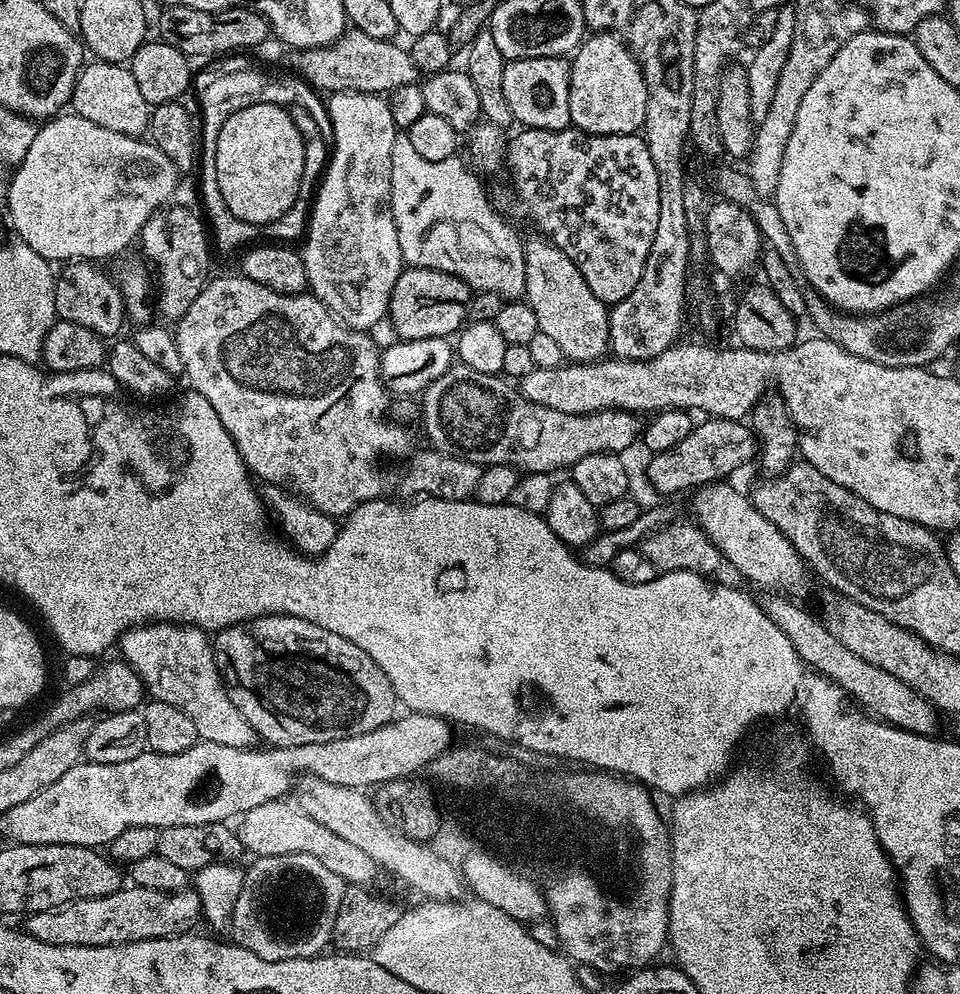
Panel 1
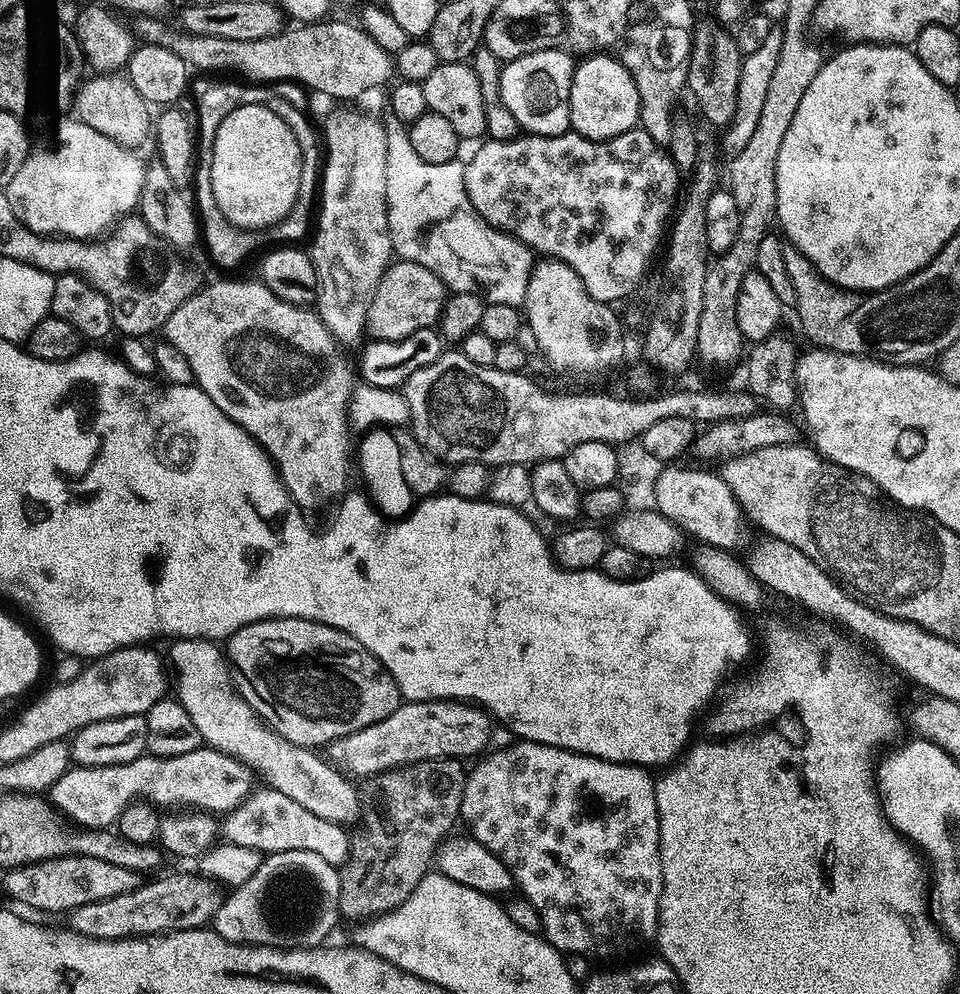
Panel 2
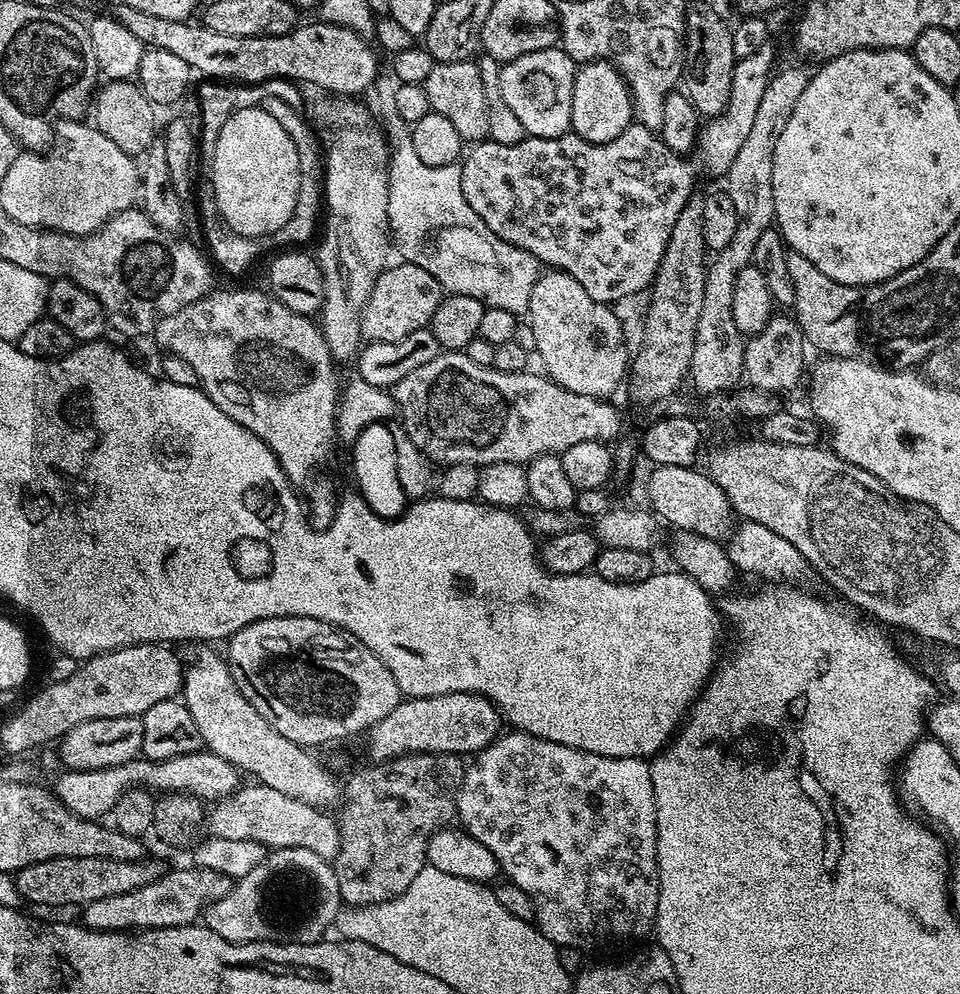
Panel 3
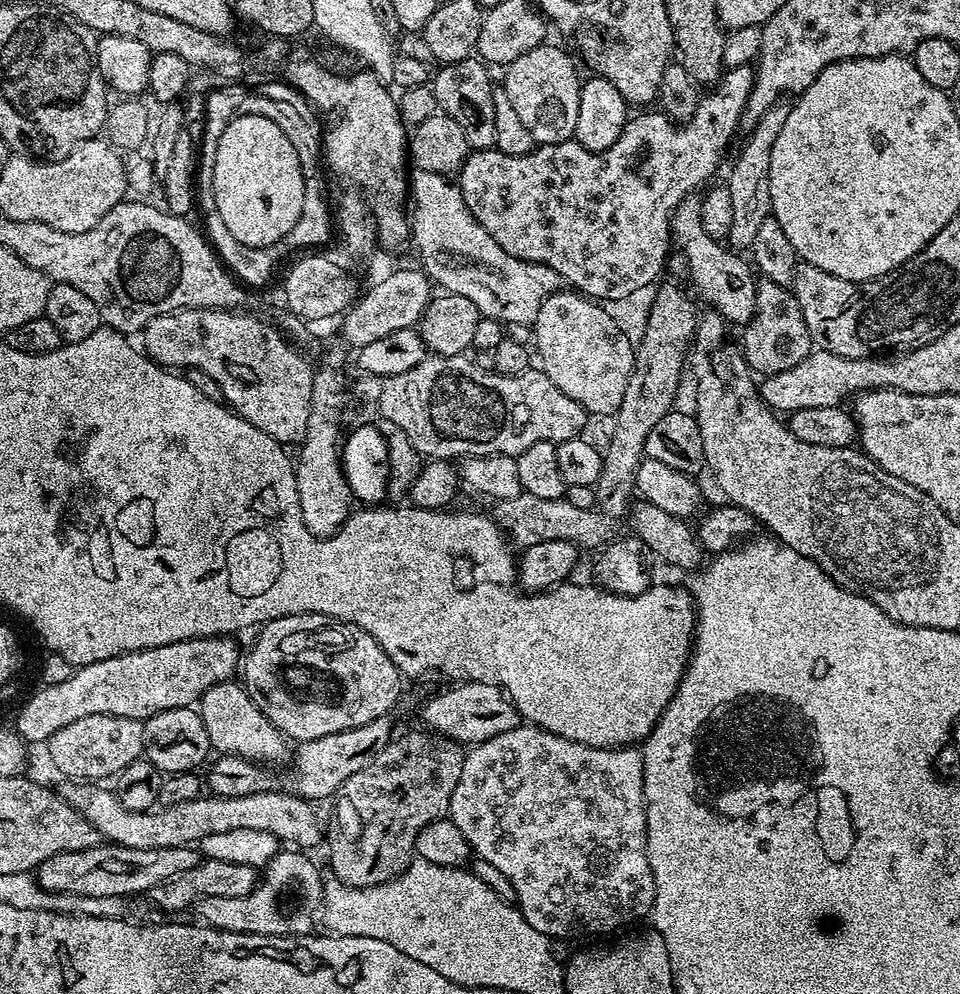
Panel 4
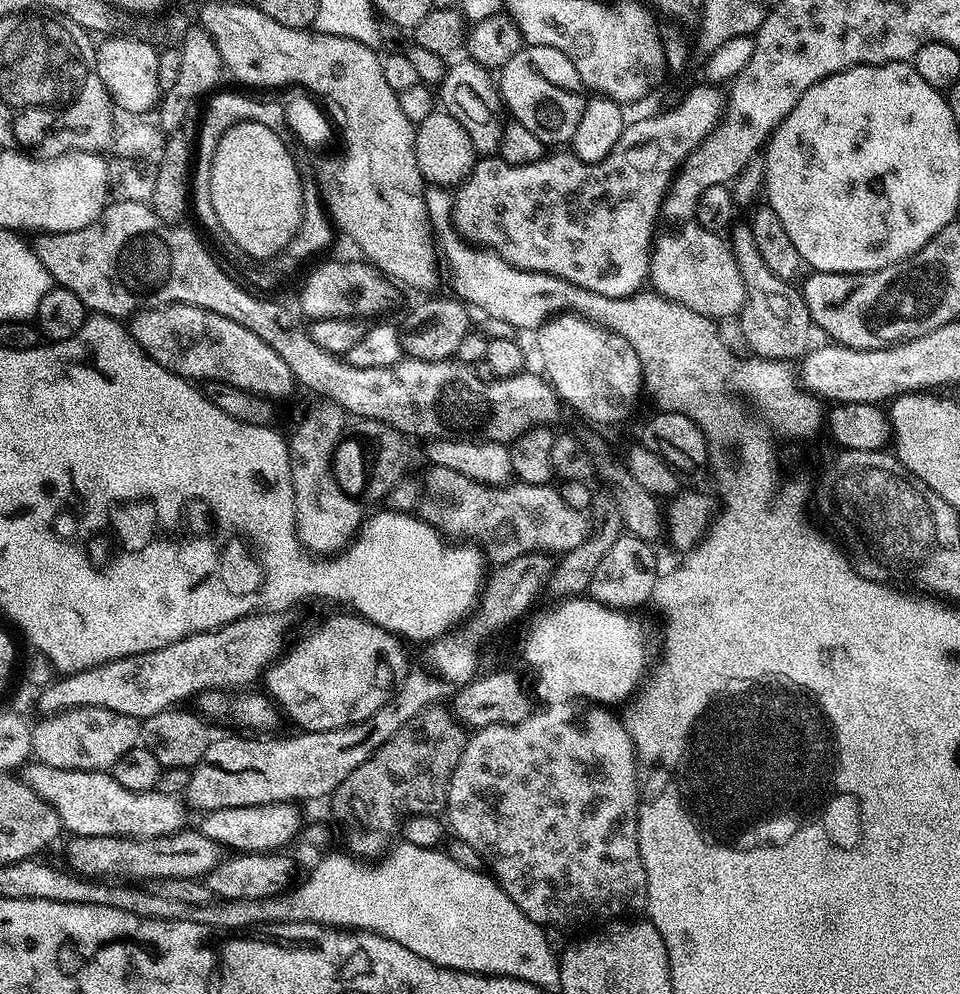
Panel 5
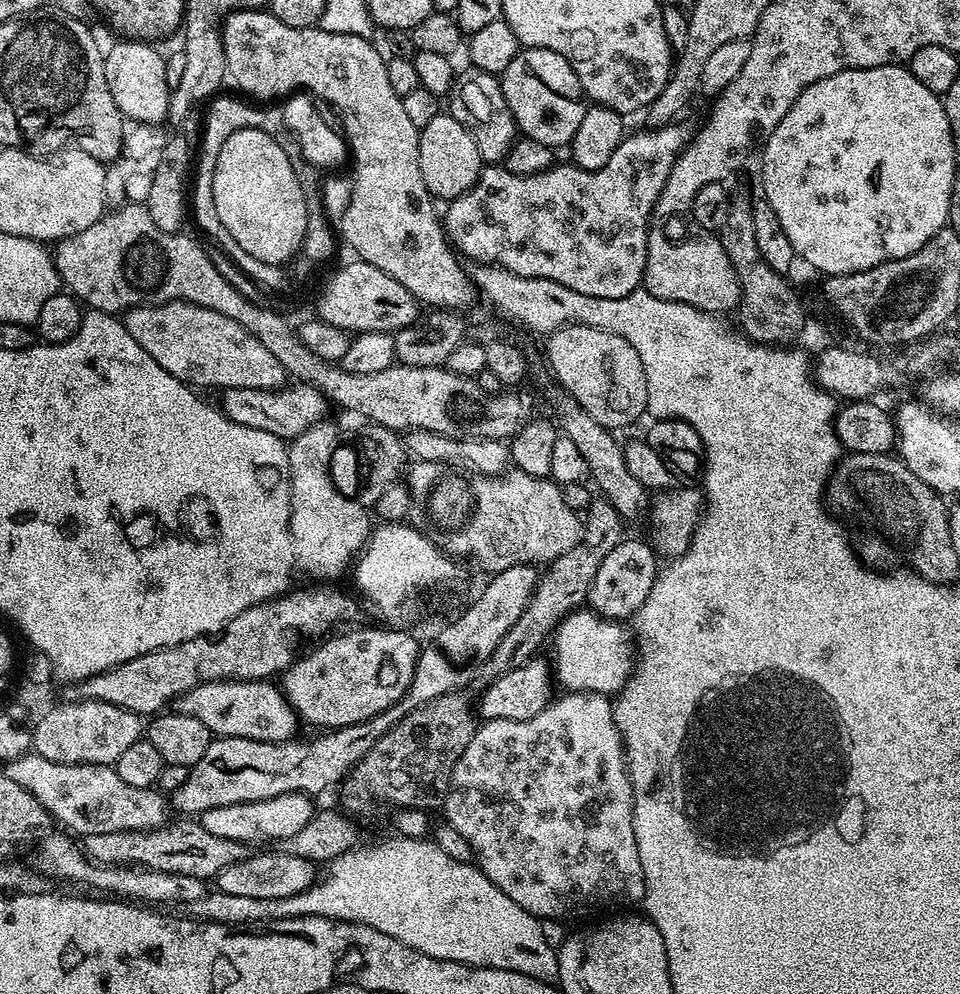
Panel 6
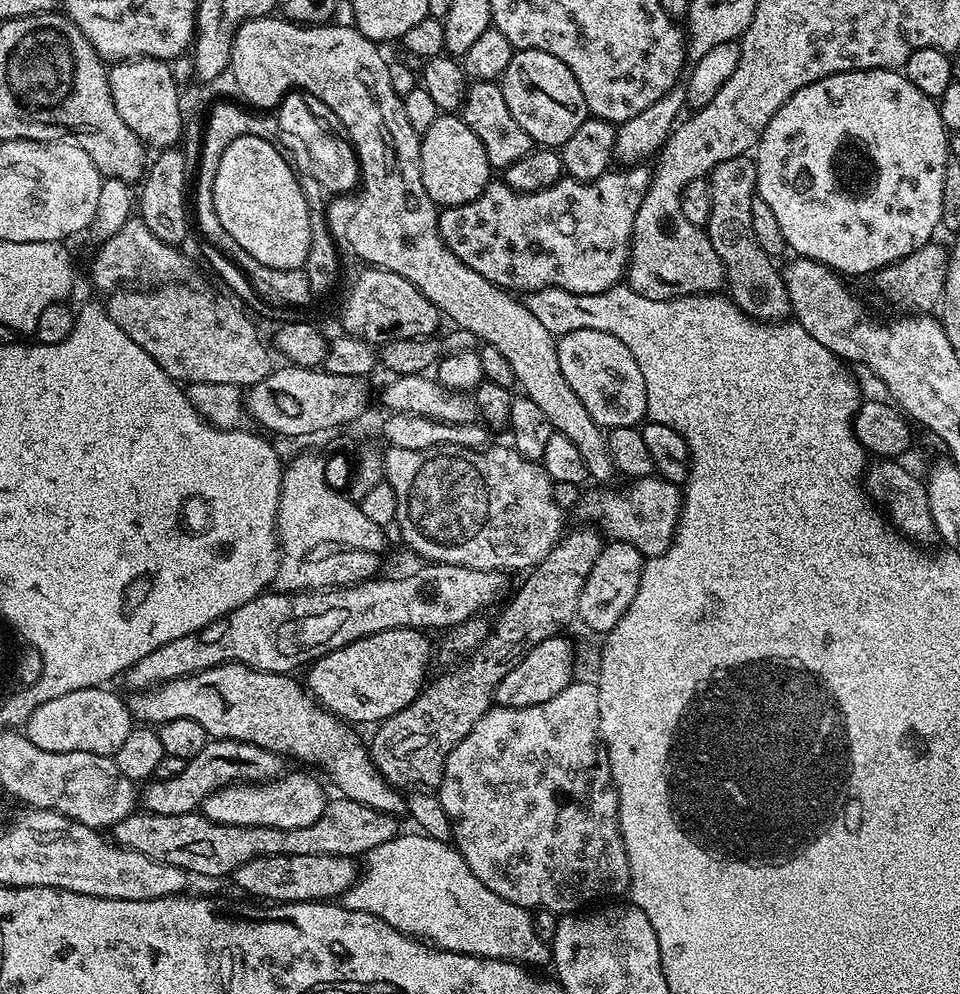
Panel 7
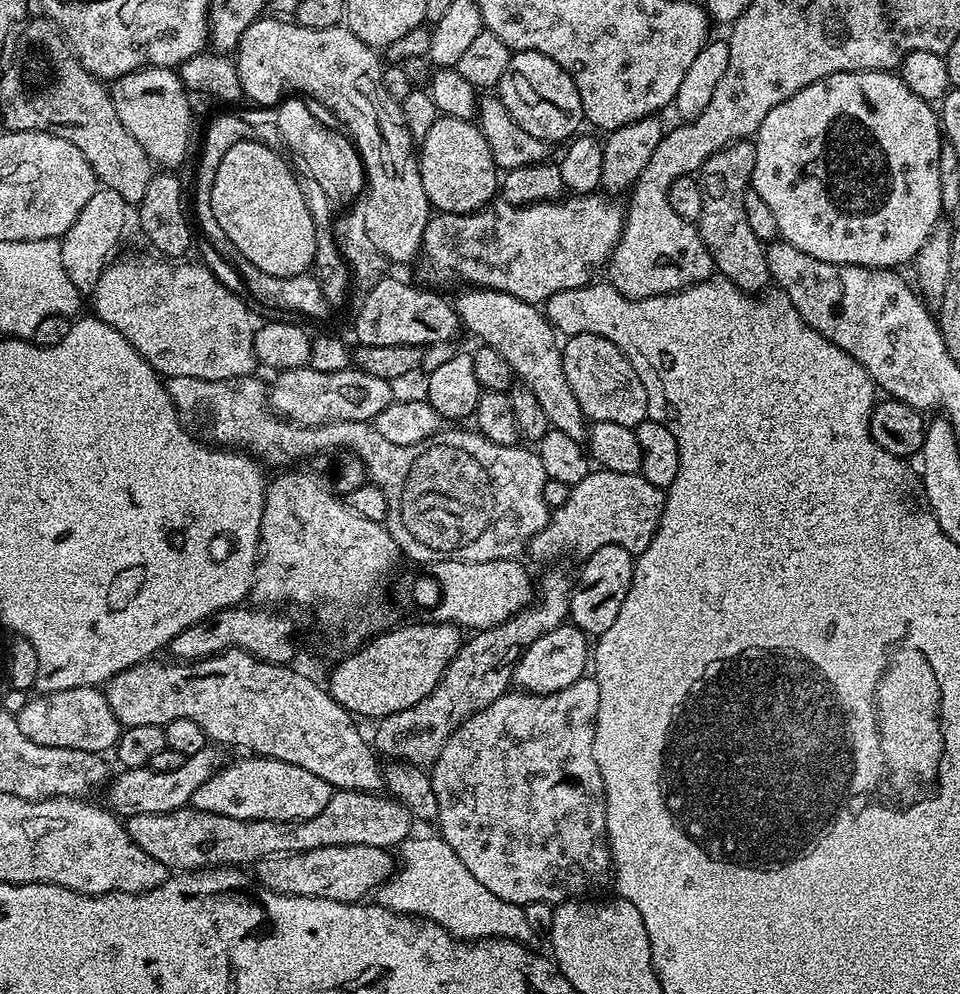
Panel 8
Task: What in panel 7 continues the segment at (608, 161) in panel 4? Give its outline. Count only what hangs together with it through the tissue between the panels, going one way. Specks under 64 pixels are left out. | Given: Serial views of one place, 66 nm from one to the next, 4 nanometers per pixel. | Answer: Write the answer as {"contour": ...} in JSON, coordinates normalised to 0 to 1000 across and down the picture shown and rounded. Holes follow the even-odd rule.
{"contour":[[[664,163],[651,168],[650,173],[634,171],[628,173],[618,181],[598,181],[584,179],[579,184],[560,191],[559,193],[541,193],[524,183],[509,183],[506,191],[494,203],[485,203],[481,207],[472,209],[458,209],[454,222],[460,243],[477,259],[490,272],[502,276],[510,284],[515,284],[520,290],[528,290],[538,296],[559,294],[566,290],[584,290],[594,292],[598,296],[627,296],[631,292],[643,289],[651,281],[654,272],[654,257],[658,251],[658,232],[660,231],[660,219],[665,215],[665,207],[669,207],[669,199],[673,199],[673,191],[679,182],[678,172],[670,164]]]}

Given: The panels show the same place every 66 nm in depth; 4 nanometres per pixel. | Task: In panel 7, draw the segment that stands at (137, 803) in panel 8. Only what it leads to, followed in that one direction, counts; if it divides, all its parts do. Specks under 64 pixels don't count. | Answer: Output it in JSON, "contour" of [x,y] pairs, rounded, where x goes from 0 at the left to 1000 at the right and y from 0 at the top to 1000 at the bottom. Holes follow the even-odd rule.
{"contour":[[[224,742],[218,743],[215,751],[210,751],[210,755],[206,755],[206,759],[202,759],[202,763],[198,763],[195,766],[193,774],[190,778],[183,782],[173,783],[172,785],[157,784],[149,790],[148,793],[148,813],[151,817],[159,817],[160,819],[194,819],[195,817],[203,817],[208,812],[208,808],[219,799],[223,799],[229,793],[236,793],[239,789],[276,789],[278,785],[289,785],[290,782],[297,780],[298,772],[297,762],[291,761],[288,757],[277,755],[273,751],[265,751],[260,746],[252,746],[251,744],[227,744]]]}

